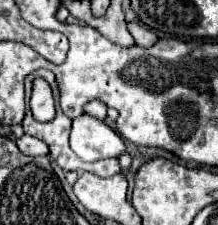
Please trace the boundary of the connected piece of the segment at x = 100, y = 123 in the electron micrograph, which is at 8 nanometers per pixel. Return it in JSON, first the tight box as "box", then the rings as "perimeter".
{"box":[70,114,126,162],"perimeter":[[[80,114],[80,118],[72,122],[70,148],[84,162],[96,162],[126,152],[122,138],[104,120],[92,118],[90,114]]]}

